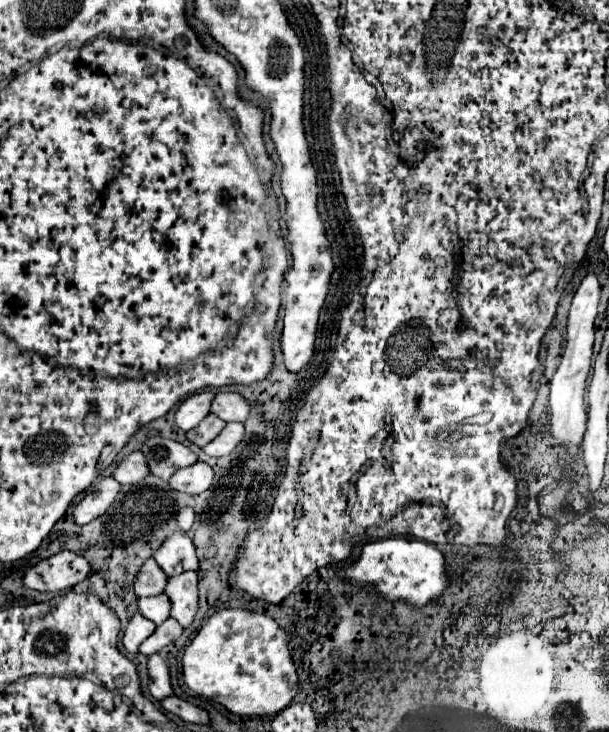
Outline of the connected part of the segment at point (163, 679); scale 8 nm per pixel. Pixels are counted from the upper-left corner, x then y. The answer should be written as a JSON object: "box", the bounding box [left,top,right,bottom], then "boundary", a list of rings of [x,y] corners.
{"box":[147,654,173,700],"boundary":[[[159,654],[147,656],[147,672],[149,672],[149,692],[155,700],[163,700],[173,694],[169,684],[169,668]]]}

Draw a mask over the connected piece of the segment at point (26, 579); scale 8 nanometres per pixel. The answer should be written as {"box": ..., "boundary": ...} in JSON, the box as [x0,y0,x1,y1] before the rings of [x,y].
{"box":[23,550,91,592],"boundary":[[[63,550],[27,568],[23,574],[23,584],[25,588],[41,590],[41,592],[65,590],[85,580],[89,570],[91,566],[83,556]]]}

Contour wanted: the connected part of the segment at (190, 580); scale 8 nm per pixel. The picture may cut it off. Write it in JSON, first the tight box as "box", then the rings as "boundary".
{"box":[165,572,197,628],"boundary":[[[183,572],[167,580],[165,594],[171,600],[171,618],[187,628],[197,612],[197,572]]]}

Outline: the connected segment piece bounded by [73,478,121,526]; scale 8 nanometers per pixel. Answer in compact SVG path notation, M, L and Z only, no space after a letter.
M103 478L97 480L91 488L91 492L85 494L85 498L73 508L73 522L83 526L95 520L97 516L105 514L105 510L111 506L115 496L119 494L121 484L113 478Z

